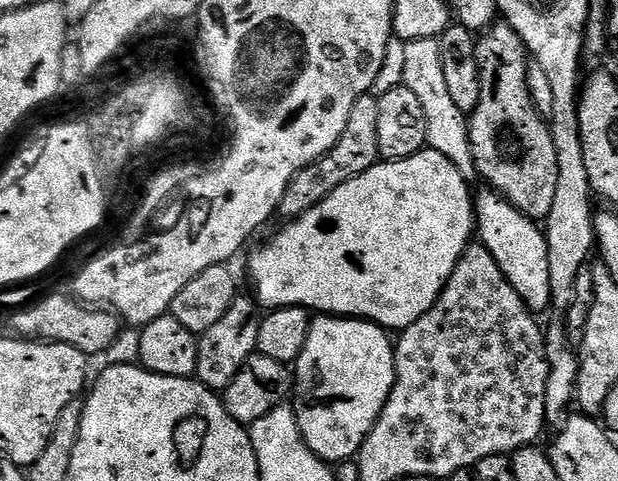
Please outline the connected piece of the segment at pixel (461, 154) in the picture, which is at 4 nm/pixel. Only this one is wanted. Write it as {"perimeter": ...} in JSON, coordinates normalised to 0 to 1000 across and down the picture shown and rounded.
{"perimeter":[[[681,81],[657,91],[654,156],[649,179],[667,185],[686,218],[686,243],[693,260],[693,285],[689,287],[694,312],[712,318],[738,343],[744,368],[756,376],[775,370],[773,353],[764,326],[764,293],[761,291],[761,258],[756,233],[748,231],[731,210],[725,195],[725,175],[718,162],[718,135],[712,129],[712,94],[707,81]]]}

